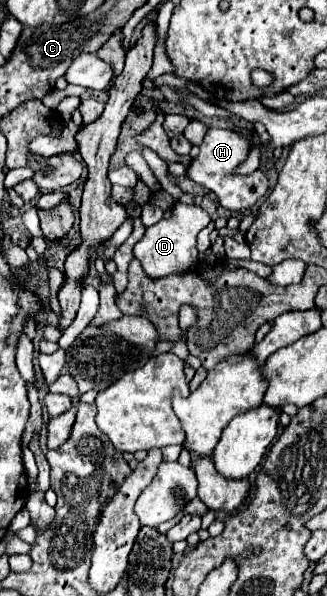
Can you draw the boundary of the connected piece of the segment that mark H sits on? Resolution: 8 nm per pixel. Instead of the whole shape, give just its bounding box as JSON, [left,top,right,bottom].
[188,129,270,211]

